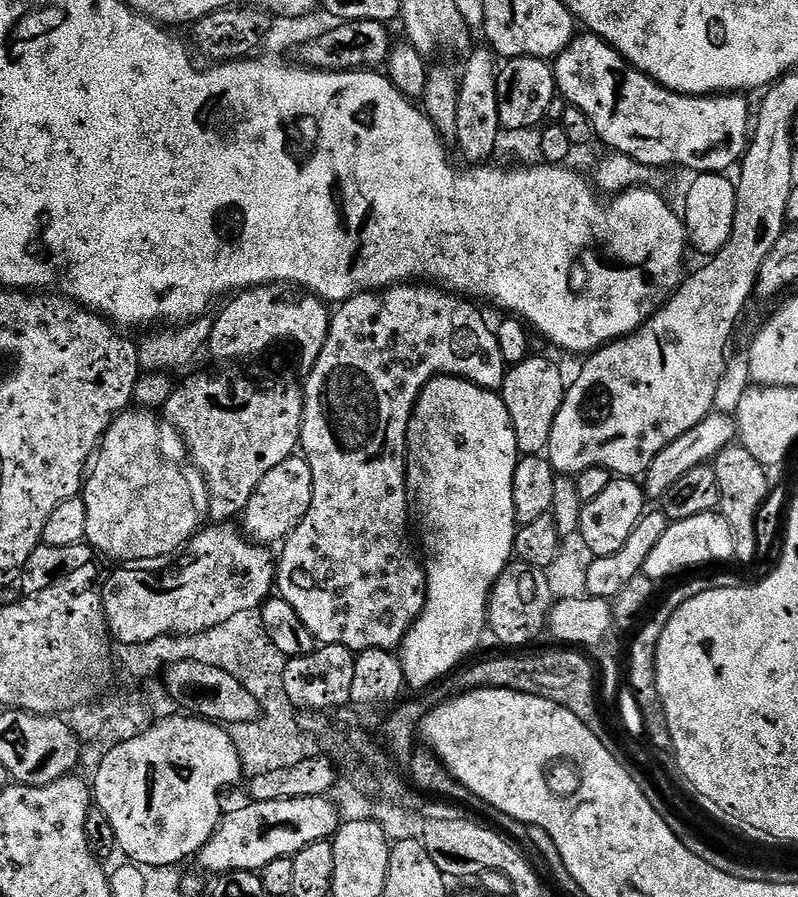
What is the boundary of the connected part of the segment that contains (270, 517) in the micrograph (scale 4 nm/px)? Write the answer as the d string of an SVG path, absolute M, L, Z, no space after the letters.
M300 456L283 460L266 473L254 488L242 511L245 528L243 531L258 544L269 546L272 542L281 543L282 538L286 536L284 526L290 528L292 523L302 520L308 512L307 505L302 503L311 500L312 484L313 474L307 460Z

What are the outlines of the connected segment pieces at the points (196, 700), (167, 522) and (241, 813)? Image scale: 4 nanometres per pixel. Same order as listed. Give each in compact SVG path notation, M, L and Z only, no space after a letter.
M177 660L163 673L162 684L168 692L184 708L189 708L189 713L203 718L209 722L223 722L225 725L239 726L246 723L254 723L261 716L259 702L254 694L248 692L246 686L241 683L231 671L225 667L214 669L213 667L197 667L196 663Z
M125 410L113 419L99 445L96 465L94 460L82 488L87 543L92 543L102 555L112 560L125 560L123 563L128 566L135 565L135 560L160 560L178 551L196 528L196 504L192 501L192 492L160 453L160 428L152 417L155 415L148 410L132 411Z
M327 795L303 796L293 800L248 802L245 808L223 817L216 832L202 849L204 864L212 874L232 872L259 873L275 860L291 858L308 844L336 835L342 821Z

